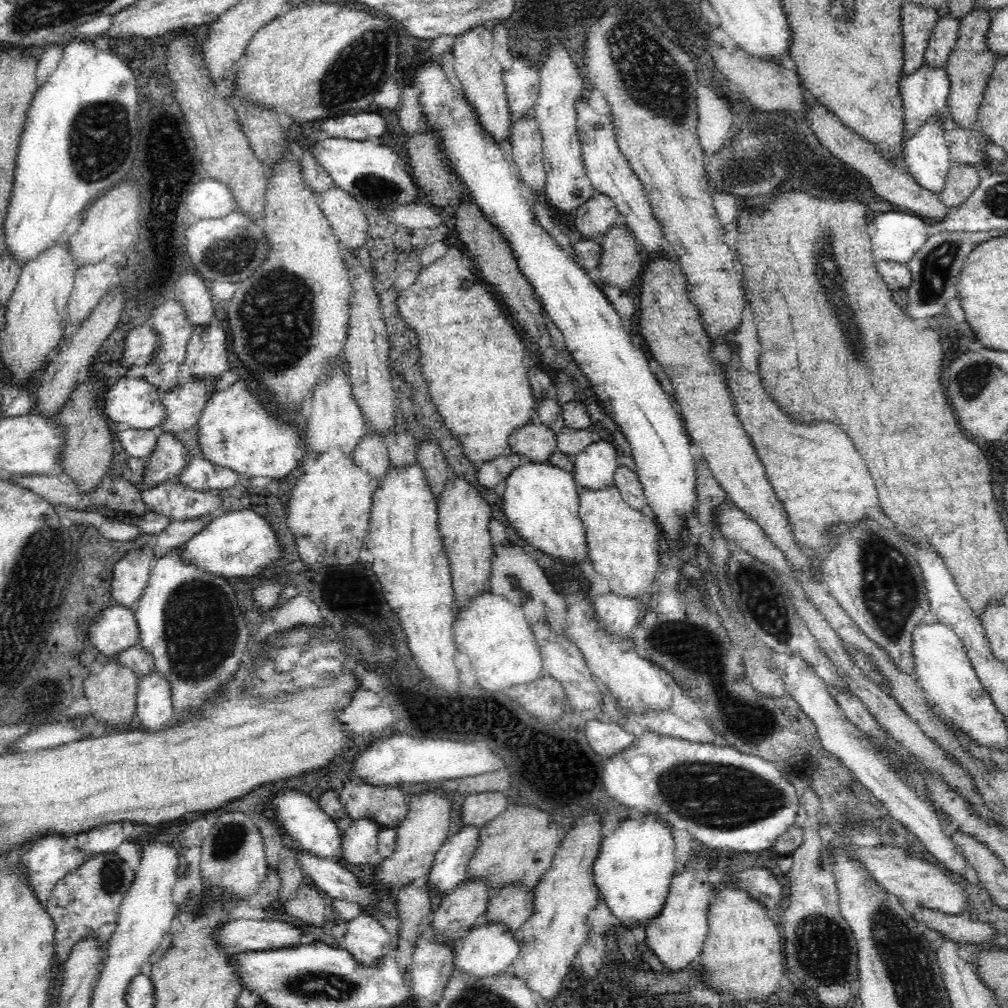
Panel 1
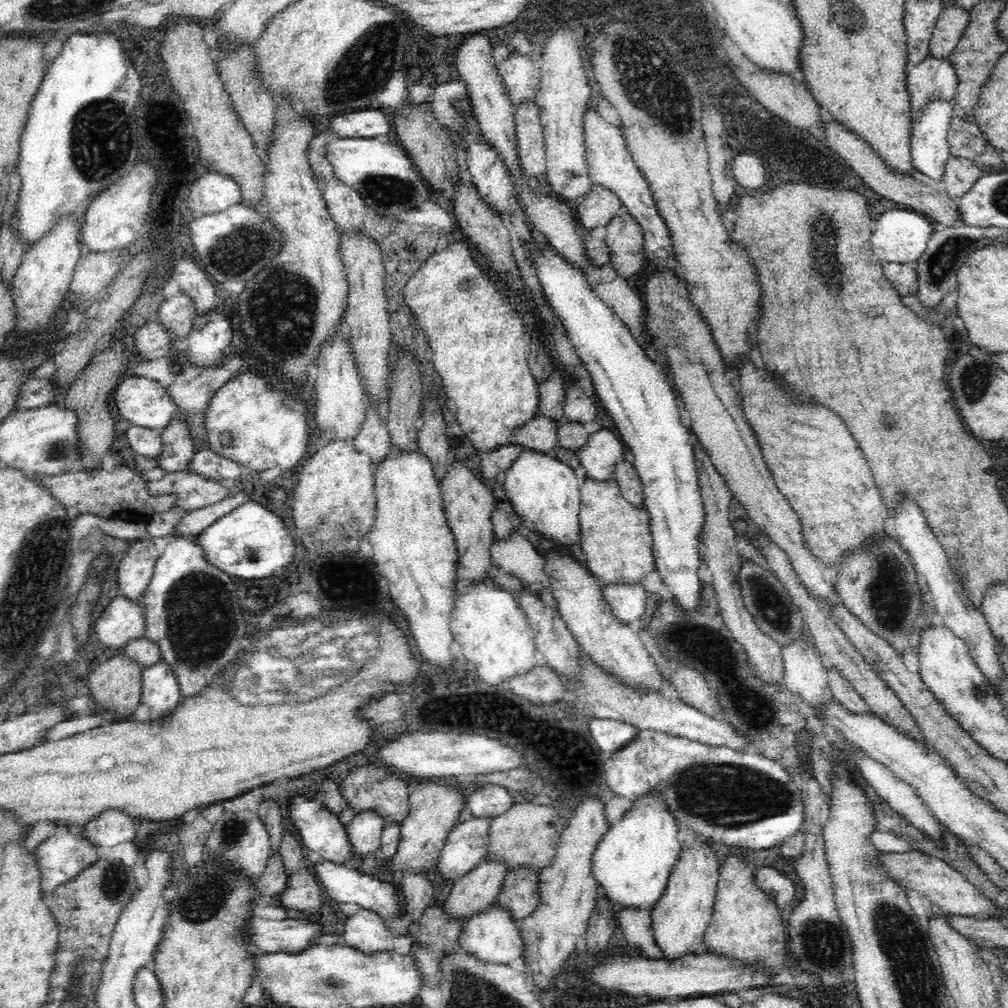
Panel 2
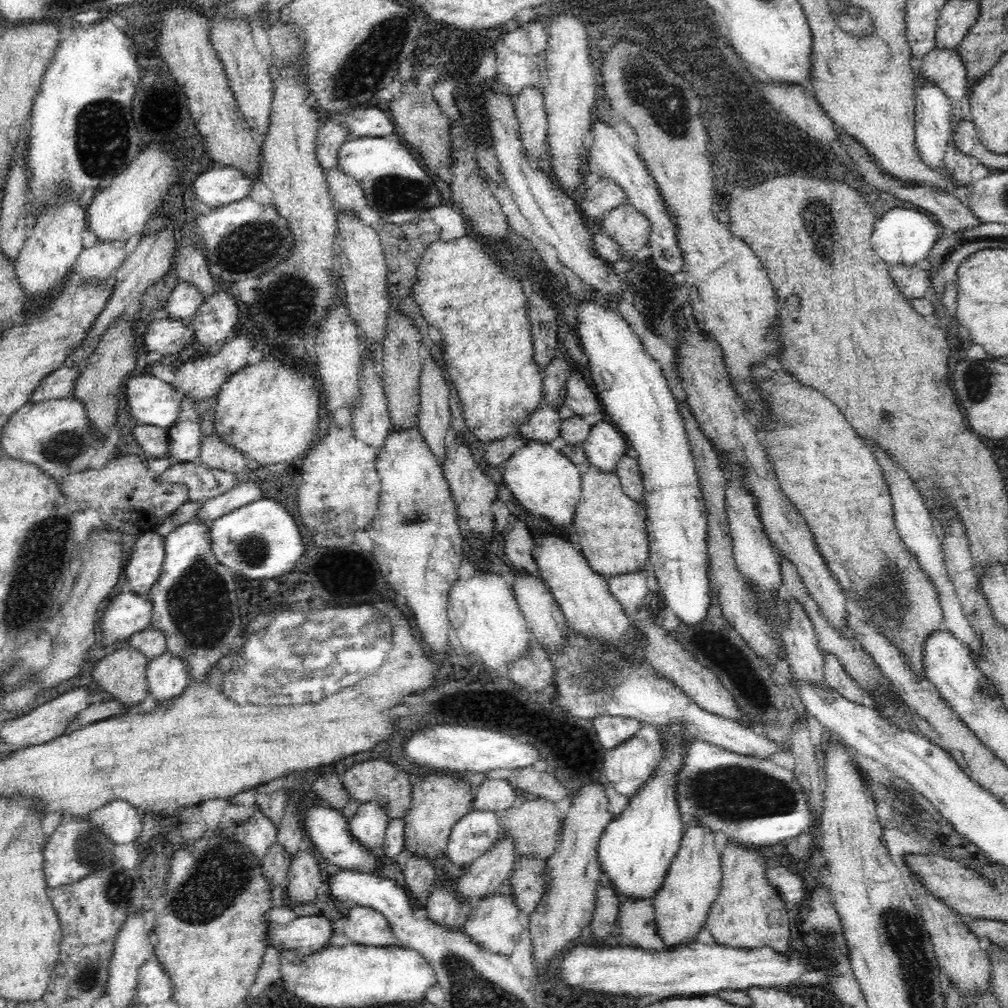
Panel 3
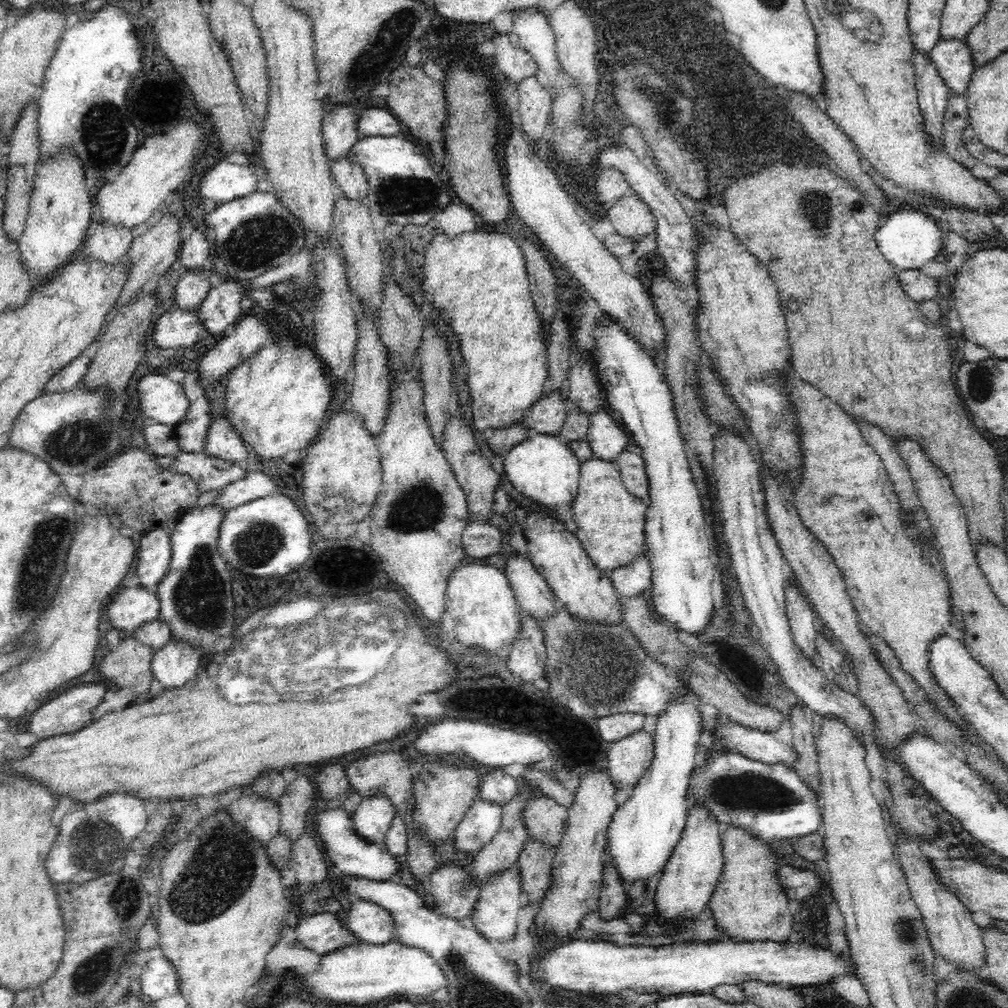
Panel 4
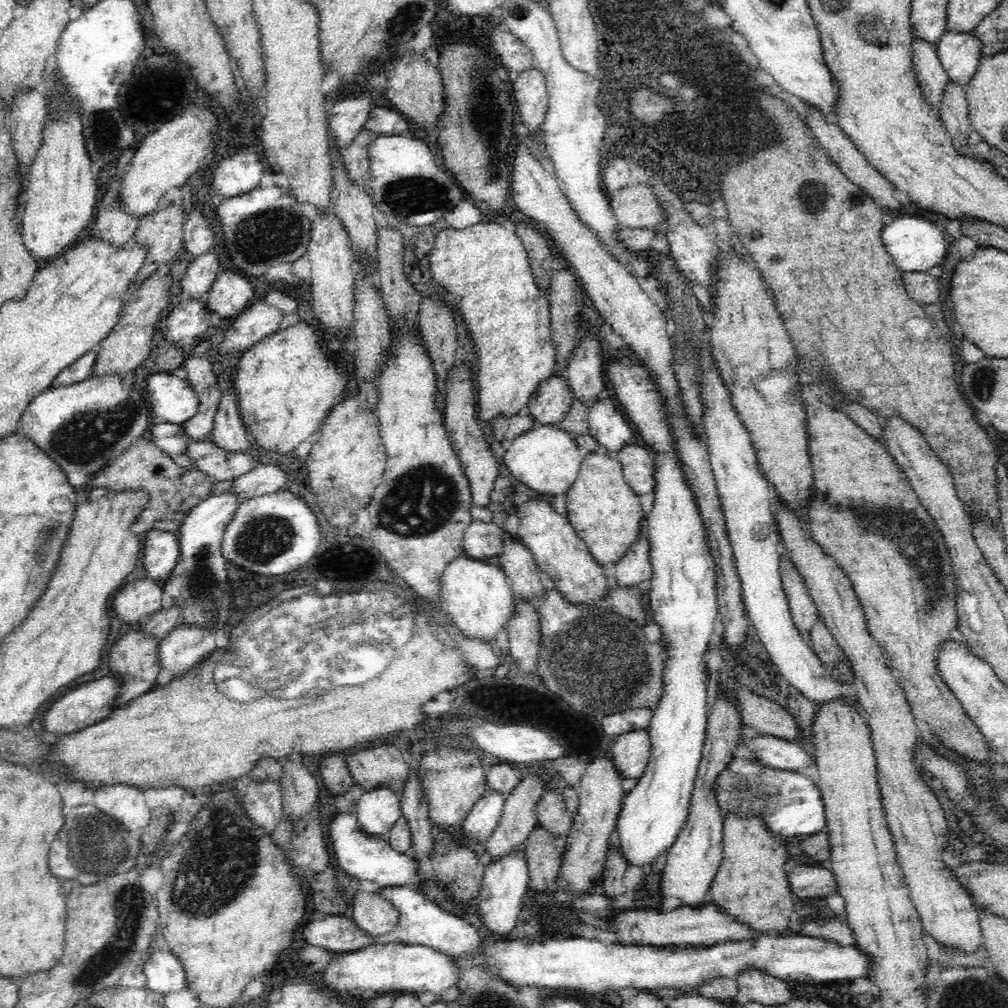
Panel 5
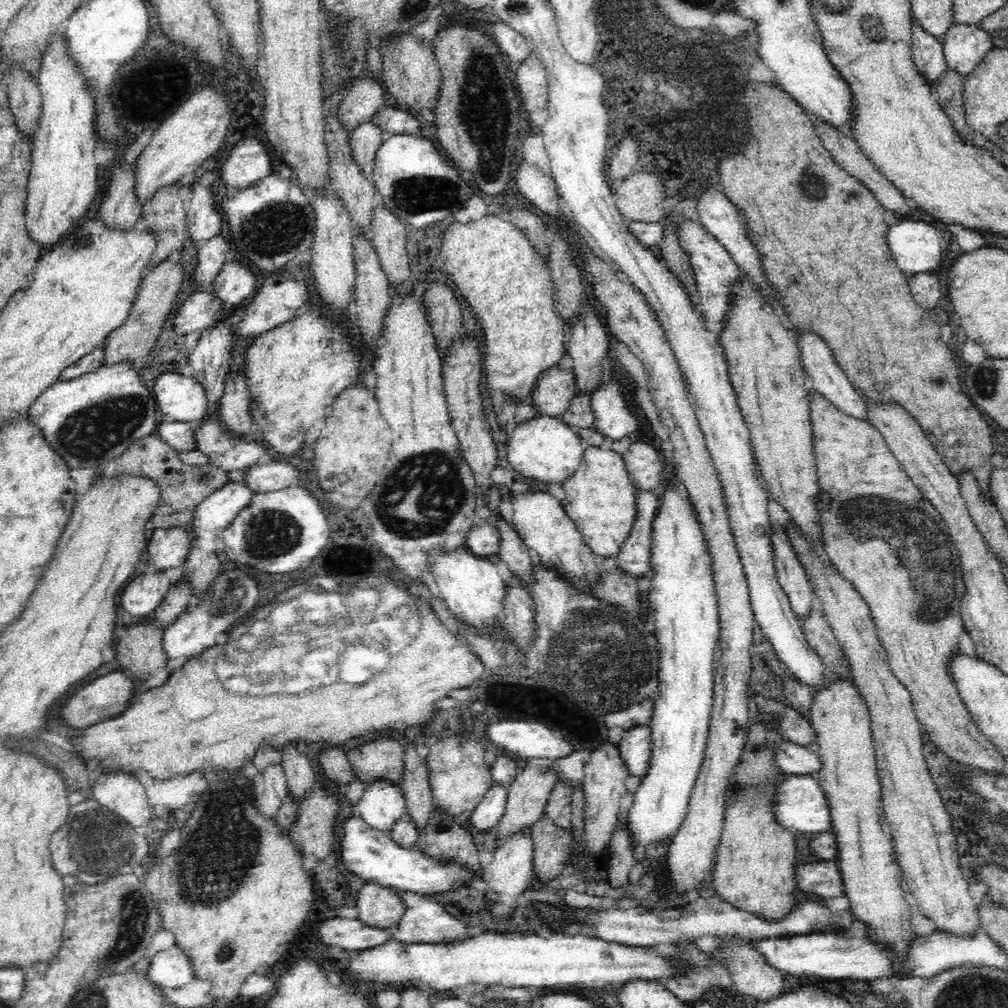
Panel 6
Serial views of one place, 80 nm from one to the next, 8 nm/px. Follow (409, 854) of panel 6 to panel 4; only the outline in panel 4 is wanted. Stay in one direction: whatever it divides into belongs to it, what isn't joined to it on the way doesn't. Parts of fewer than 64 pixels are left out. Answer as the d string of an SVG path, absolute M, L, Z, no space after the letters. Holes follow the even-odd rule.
M342 807L318 812L314 816L314 830L322 842L322 848L326 850L325 856L329 864L344 870L342 873L361 876L366 880L388 882L398 872L398 862L396 862L394 854L388 854L388 850L382 852L382 848L386 848L385 844L374 844L374 842L366 841L358 836L354 829L352 816L346 813L346 810L342 810Z

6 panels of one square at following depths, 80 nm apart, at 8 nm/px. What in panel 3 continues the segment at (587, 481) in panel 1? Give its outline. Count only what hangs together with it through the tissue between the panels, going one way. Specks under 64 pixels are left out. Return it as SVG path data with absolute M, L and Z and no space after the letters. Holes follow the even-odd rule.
M595 422L583 442L585 457L592 465L598 465L605 472L614 472L618 461L626 452L625 436L620 429L608 422Z

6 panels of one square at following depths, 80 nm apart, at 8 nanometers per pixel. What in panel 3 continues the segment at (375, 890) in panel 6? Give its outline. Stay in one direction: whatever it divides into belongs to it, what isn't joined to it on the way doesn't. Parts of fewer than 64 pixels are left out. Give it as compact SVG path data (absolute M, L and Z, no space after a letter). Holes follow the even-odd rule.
M356 905L346 913L343 931L352 944L386 947L397 942L387 918L368 905Z

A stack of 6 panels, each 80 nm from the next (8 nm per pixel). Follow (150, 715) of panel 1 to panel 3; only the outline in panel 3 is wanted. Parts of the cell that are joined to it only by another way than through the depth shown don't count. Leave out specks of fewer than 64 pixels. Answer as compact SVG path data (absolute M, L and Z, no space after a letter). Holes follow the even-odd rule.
M168 649L149 661L146 672L149 685L147 690L156 704L178 696L188 686L190 680L188 661Z

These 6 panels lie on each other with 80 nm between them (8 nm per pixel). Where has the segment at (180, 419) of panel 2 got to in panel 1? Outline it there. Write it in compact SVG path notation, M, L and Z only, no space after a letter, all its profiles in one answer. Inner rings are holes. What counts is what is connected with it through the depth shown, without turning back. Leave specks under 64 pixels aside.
M176 434L158 435L155 449L144 458L147 462L142 482L156 486L178 477L188 462L186 451Z

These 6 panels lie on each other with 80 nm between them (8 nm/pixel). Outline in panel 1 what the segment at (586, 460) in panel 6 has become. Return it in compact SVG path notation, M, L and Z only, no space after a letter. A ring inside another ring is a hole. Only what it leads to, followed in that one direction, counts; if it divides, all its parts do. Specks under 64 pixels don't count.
M614 485L600 489L579 488L579 515L585 528L589 560L597 574L606 578L611 592L630 598L638 598L653 592L652 584L661 566L658 560L658 535L654 523L641 510L630 508L621 497L618 487Z

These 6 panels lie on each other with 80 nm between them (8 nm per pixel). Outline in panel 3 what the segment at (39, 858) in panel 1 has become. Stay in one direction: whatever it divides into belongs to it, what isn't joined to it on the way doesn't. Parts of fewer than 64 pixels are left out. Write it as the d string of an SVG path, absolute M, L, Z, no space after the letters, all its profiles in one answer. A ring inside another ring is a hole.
M88 812L82 818L70 814L62 816L62 824L58 824L58 828L50 836L44 855L44 872L49 888L78 882L102 867L117 867L116 845L104 835L104 832L90 826L90 814L92 812Z

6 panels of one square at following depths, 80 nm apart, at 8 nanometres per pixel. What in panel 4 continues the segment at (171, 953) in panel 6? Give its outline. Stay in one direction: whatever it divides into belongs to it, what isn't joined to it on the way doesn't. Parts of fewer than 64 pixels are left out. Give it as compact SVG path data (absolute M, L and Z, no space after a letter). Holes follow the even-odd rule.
M166 958L150 960L140 970L141 991L150 1000L160 1000L179 992L177 970Z

